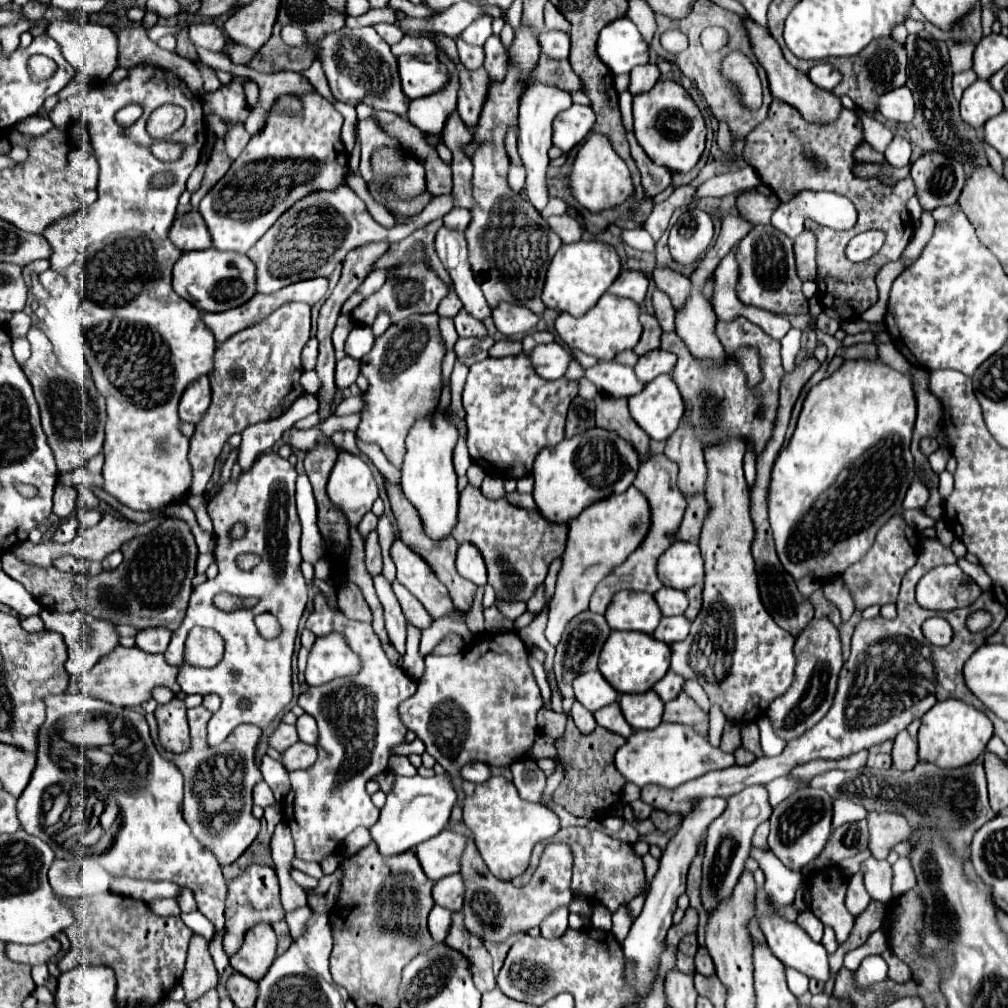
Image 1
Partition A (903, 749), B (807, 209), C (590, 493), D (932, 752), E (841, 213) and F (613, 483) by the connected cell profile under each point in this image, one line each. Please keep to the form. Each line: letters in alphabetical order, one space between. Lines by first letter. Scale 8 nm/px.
A
B E
C F
D

